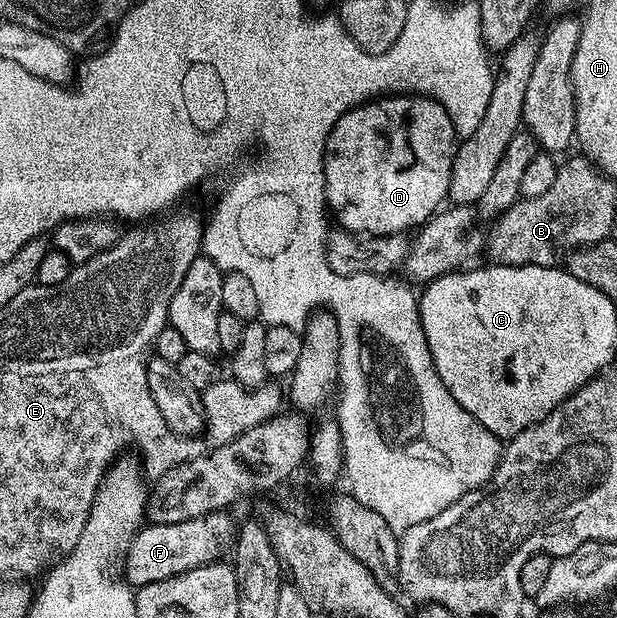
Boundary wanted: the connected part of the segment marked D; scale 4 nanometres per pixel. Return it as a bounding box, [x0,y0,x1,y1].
[322,94,459,234]

